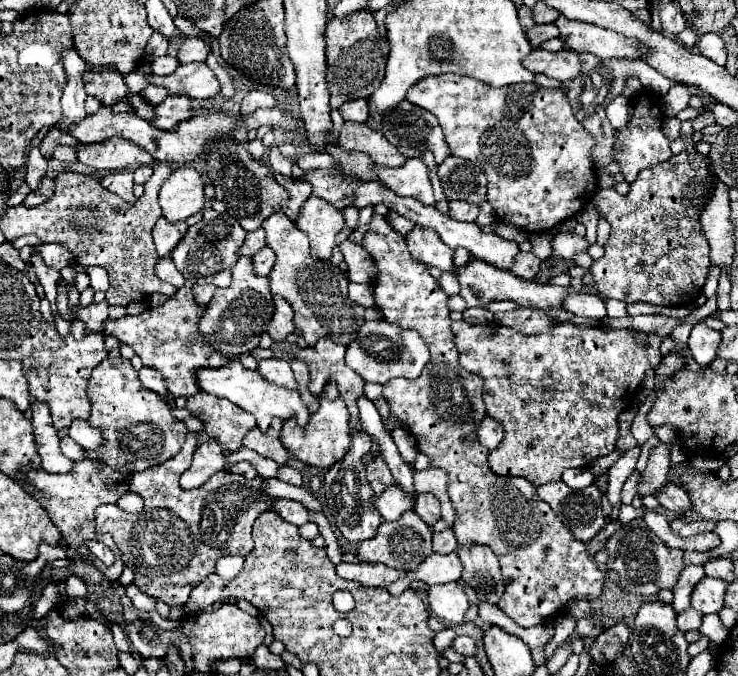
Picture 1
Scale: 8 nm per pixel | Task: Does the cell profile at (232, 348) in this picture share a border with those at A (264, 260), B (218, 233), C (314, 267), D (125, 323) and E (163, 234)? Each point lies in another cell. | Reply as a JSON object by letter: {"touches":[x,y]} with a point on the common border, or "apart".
{"A":{"touches":[253,271]},"B":{"touches":[230,275]},"C":{"touches":[268,285]},"D":{"touches":[205,339]},"E":"apart"}

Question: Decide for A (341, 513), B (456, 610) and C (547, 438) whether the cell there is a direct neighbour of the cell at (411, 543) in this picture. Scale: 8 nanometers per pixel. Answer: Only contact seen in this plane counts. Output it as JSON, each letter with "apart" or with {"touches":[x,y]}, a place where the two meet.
{"A":{"touches":[374,536]},"B":"apart","C":"apart"}

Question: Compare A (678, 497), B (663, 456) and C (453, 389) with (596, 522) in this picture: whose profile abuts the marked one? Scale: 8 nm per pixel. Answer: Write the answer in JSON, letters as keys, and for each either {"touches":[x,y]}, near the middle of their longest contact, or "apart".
{"A":"apart","B":"apart","C":{"touches":[558,517]}}

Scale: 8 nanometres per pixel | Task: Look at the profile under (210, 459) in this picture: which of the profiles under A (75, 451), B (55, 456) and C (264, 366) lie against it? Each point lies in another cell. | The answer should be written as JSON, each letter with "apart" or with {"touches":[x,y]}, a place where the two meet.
{"A":"apart","B":"apart","C":"apart"}

